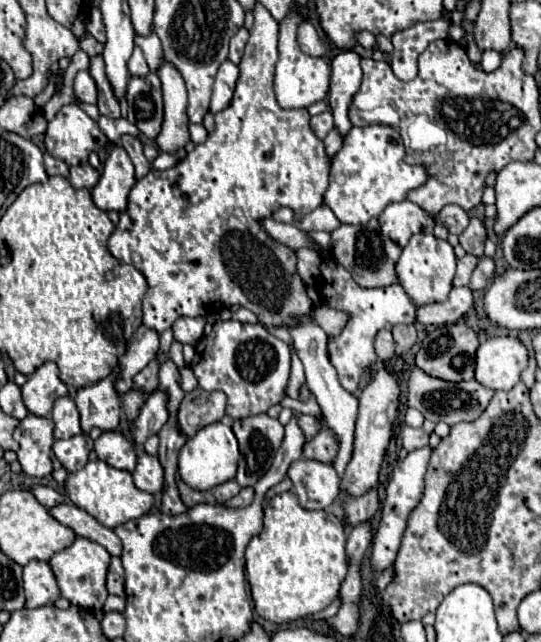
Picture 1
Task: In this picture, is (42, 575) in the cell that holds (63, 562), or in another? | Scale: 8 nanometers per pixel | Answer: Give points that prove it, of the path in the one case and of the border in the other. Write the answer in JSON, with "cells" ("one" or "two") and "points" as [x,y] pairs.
{"cells":"two","points":[[48,562],[49,566],[51,567],[51,570],[53,570],[55,578],[57,579],[57,584],[59,585],[60,590],[60,596]]}

